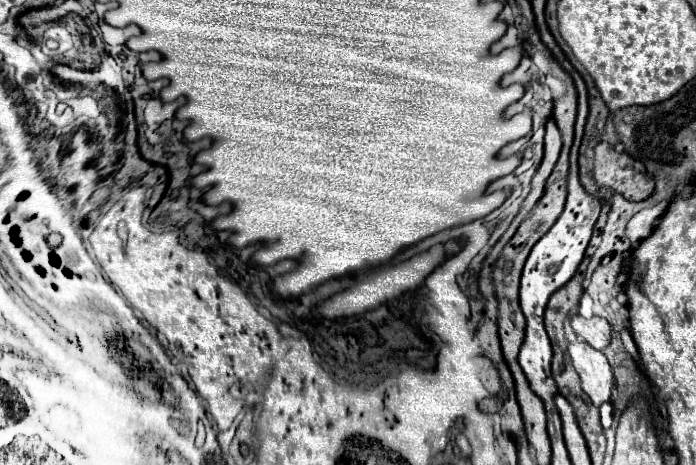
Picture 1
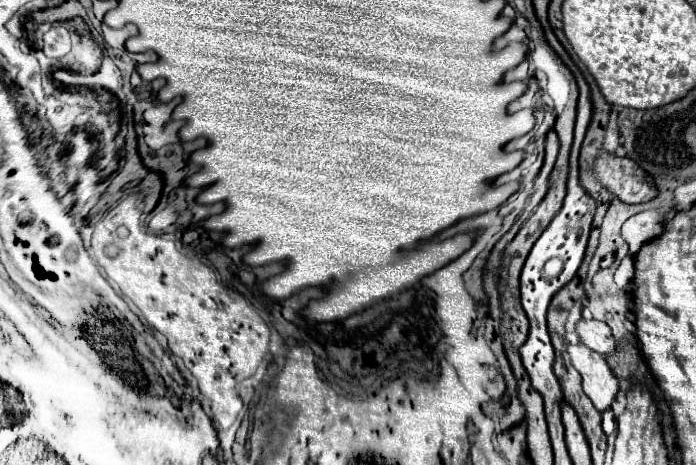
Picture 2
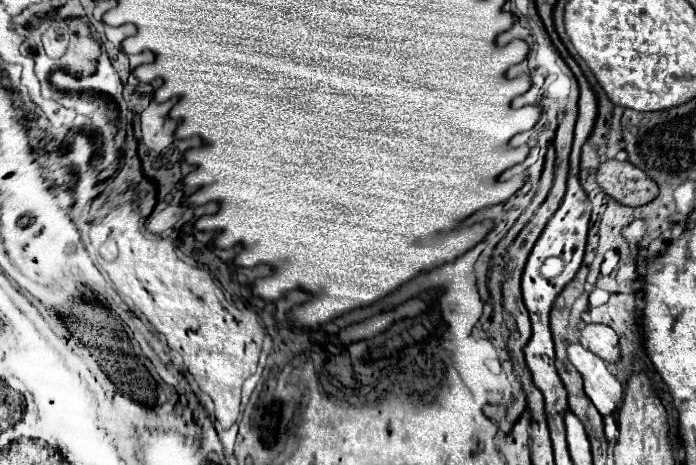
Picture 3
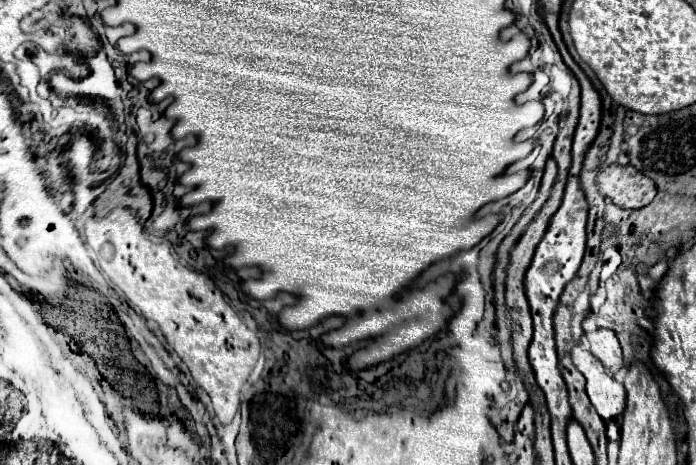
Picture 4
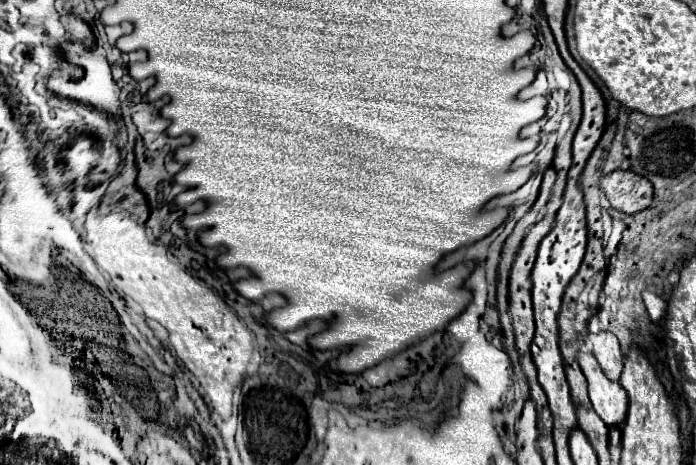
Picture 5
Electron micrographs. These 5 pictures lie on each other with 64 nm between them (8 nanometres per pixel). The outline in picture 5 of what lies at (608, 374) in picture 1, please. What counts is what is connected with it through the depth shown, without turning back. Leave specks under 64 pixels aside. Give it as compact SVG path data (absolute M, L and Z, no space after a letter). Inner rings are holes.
M588 352L578 354L578 364L588 380L588 394L596 414L604 420L606 426L618 426L626 420L628 396L626 390L604 376L596 358Z

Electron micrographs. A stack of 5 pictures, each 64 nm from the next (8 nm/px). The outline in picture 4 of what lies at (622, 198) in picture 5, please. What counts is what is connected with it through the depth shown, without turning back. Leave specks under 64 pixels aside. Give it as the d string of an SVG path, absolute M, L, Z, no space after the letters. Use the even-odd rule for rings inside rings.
M630 164L608 166L598 174L596 182L600 192L620 208L630 208L630 210L644 208L656 196L656 184Z

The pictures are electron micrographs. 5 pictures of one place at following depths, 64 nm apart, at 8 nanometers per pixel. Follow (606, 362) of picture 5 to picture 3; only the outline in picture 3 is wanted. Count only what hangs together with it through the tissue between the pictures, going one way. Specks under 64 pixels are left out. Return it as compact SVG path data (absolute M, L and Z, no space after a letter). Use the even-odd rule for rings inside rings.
M590 324L582 326L582 338L588 340L588 350L600 356L604 362L618 362L620 360L620 346L618 336L612 328L604 324Z

